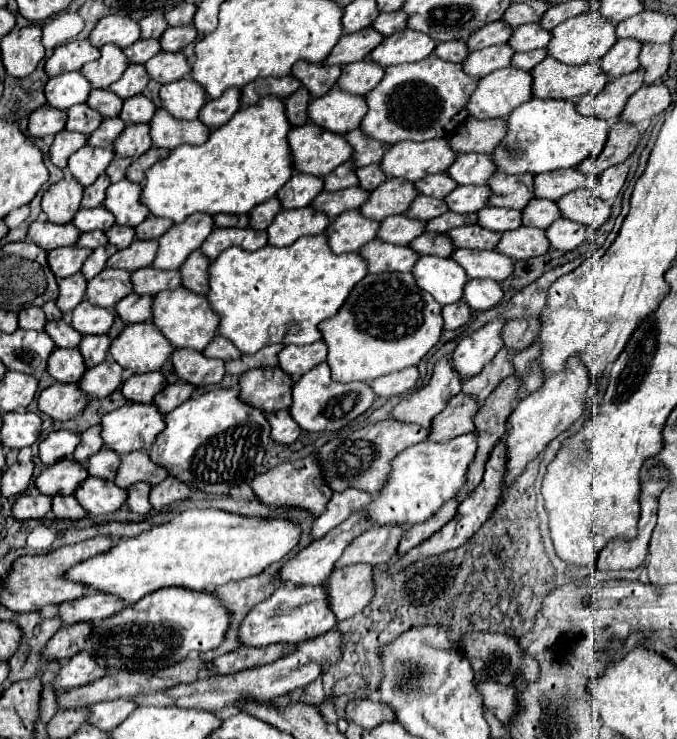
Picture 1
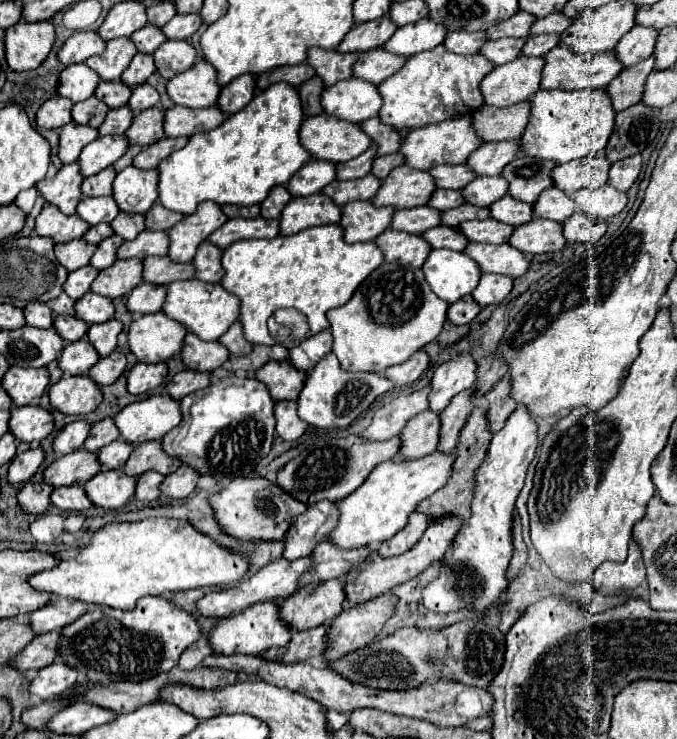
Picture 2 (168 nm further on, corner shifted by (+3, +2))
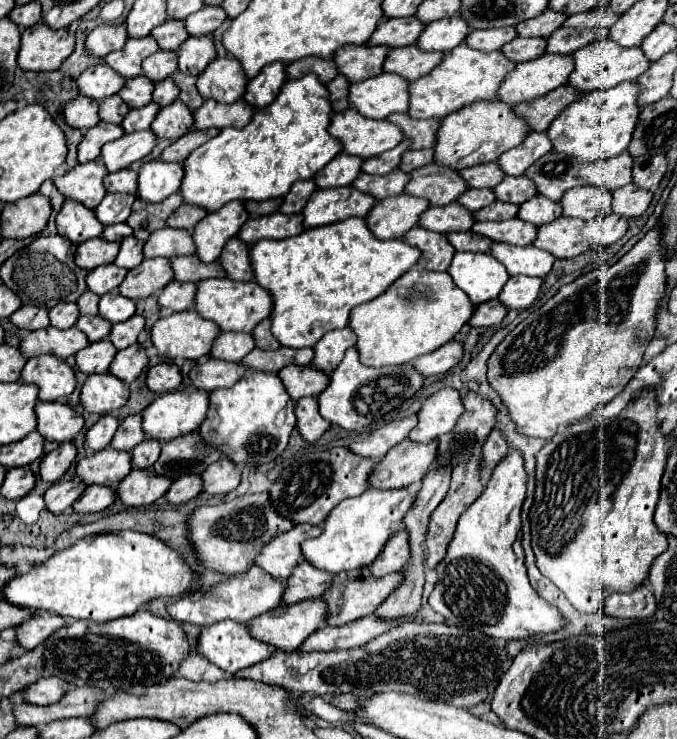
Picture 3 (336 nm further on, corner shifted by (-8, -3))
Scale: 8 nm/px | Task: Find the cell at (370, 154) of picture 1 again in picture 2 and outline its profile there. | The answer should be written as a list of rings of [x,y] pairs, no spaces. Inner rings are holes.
[[[372,117],[362,123],[362,129],[372,137],[372,141],[378,145],[378,155],[396,153],[406,137],[406,131],[396,131],[394,127],[388,127],[380,123],[380,117]]]

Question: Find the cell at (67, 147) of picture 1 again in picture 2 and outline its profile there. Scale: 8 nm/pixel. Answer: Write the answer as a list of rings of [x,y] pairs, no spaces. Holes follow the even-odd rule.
[[[68,123],[62,127],[60,131],[60,161],[62,163],[72,163],[78,161],[78,155],[82,151],[82,147],[88,141],[94,141],[98,137],[98,129],[92,127],[84,127],[78,123]]]

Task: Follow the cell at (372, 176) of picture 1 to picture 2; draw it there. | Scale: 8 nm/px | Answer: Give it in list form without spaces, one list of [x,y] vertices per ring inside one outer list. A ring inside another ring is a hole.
[[[392,153],[392,155],[382,155],[382,157],[376,157],[374,161],[374,167],[372,167],[372,173],[378,177],[378,179],[384,179],[394,167],[402,165],[404,163],[404,157],[400,153]]]

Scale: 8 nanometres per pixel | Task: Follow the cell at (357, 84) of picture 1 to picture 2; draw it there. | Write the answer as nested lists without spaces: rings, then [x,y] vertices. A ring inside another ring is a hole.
[[[370,49],[366,53],[360,53],[360,59],[354,65],[354,75],[360,79],[366,79],[374,85],[380,85],[384,79],[394,75],[396,71],[402,69],[408,57],[402,55],[392,55],[388,51],[380,49]]]

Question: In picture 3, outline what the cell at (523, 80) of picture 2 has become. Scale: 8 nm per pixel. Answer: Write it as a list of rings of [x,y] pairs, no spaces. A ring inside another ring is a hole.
[[[543,54],[531,62],[521,62],[501,82],[497,94],[509,106],[519,102],[531,102],[547,92],[563,86],[573,68],[571,56]]]

